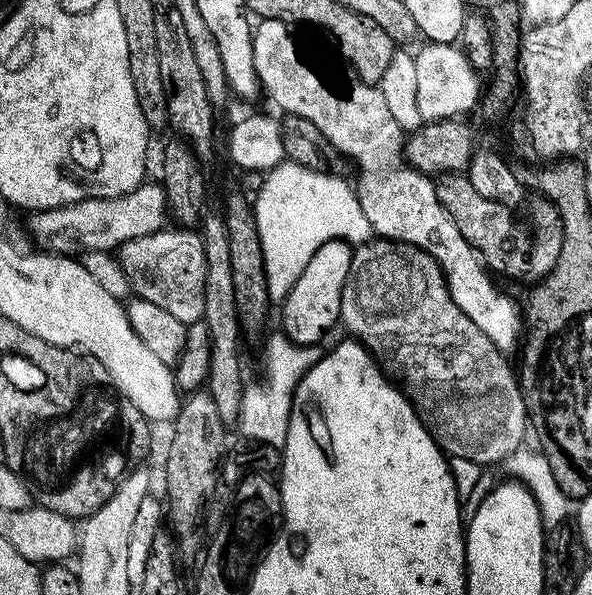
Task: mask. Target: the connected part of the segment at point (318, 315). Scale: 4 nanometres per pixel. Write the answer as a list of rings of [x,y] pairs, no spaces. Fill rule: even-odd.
[[[343,239],[326,241],[306,261],[306,269],[294,281],[294,287],[284,299],[284,326],[282,331],[294,343],[319,344],[323,335],[340,323],[340,306],[342,305],[342,285],[346,285],[346,273],[350,273],[353,244]]]

